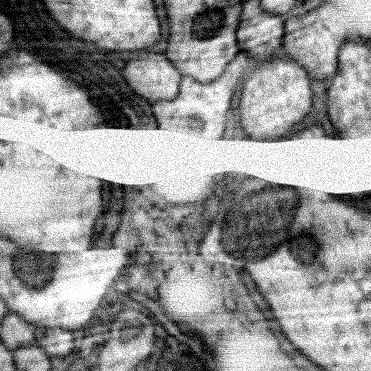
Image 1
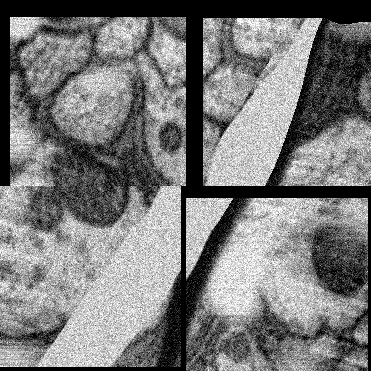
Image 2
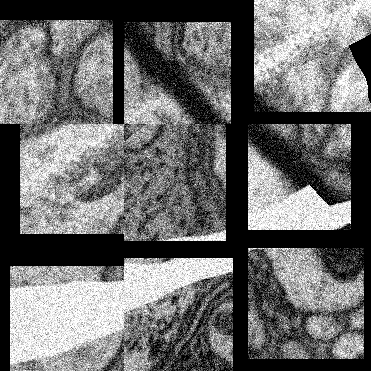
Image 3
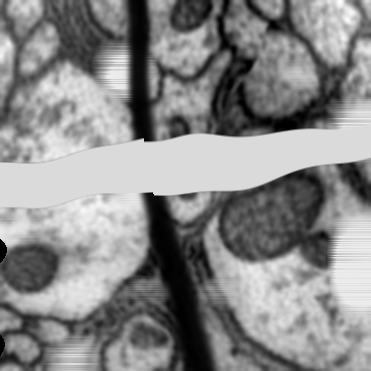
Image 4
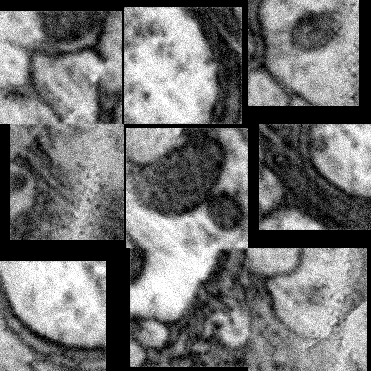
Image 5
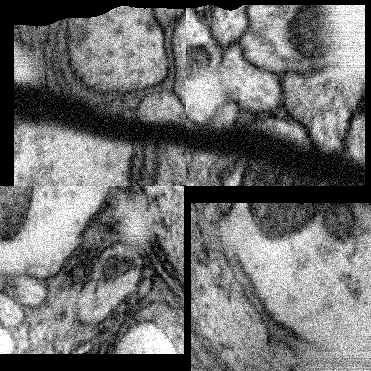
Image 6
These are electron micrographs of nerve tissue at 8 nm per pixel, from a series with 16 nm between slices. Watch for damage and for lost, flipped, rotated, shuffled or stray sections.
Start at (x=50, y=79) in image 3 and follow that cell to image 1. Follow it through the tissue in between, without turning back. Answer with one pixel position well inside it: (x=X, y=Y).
(x=363, y=102)

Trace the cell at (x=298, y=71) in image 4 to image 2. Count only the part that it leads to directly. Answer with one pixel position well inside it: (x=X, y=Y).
(x=93, y=102)

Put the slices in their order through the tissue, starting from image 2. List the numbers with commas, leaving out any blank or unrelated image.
2, 6, 4, 5, 1, 3

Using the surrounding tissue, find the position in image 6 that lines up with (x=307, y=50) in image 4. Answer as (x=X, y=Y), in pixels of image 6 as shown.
(x=305, y=135)

